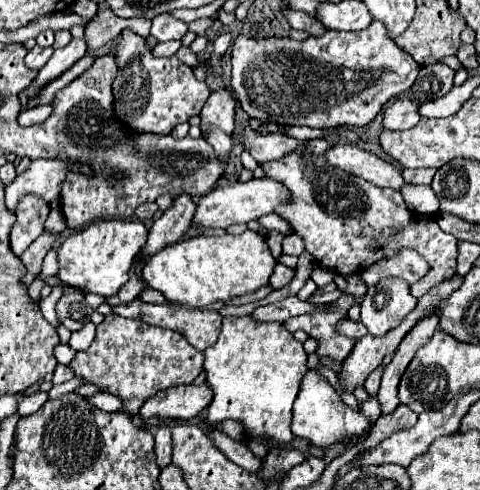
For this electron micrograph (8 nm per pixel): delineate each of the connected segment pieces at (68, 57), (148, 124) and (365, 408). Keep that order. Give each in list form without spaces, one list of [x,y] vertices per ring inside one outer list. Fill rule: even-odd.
[[[72,38],[72,42],[70,42],[68,46],[54,50],[52,58],[50,58],[50,60],[46,62],[46,66],[38,72],[36,80],[32,82],[32,86],[20,94],[22,104],[26,104],[26,100],[28,100],[30,96],[36,96],[36,94],[38,94],[38,88],[42,88],[42,86],[48,84],[50,80],[54,80],[54,78],[58,78],[62,72],[66,72],[66,70],[68,70],[76,60],[80,60],[86,52],[88,52],[88,46],[86,46],[86,40],[84,40],[84,38],[80,38],[80,40]]]
[[[124,28],[118,44],[110,50],[116,54],[118,74],[112,86],[114,114],[130,134],[170,134],[176,124],[188,122],[190,116],[200,114],[210,90],[206,82],[196,80],[192,68],[172,58],[156,58],[146,44],[146,38]]]
[[[370,396],[370,400],[366,400],[366,402],[362,404],[362,414],[368,416],[372,422],[380,418],[380,404],[378,404],[376,396]]]

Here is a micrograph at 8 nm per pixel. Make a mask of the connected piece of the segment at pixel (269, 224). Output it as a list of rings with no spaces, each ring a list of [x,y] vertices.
[[[266,214],[266,216],[260,216],[258,222],[266,228],[266,230],[278,230],[278,232],[290,232],[290,226],[286,226],[286,222],[282,222],[280,216],[276,214]]]

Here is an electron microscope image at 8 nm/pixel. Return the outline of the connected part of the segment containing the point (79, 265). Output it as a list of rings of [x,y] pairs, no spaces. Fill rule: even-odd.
[[[96,220],[68,236],[58,248],[58,278],[100,296],[114,296],[126,282],[134,256],[146,244],[148,230],[140,220]]]

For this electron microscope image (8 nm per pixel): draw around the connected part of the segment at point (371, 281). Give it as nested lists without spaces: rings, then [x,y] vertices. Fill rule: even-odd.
[[[406,248],[400,250],[400,254],[394,258],[382,258],[380,262],[374,262],[374,266],[362,272],[362,280],[366,282],[366,286],[374,286],[380,278],[396,276],[406,280],[408,284],[414,284],[426,272],[428,272],[428,262],[416,250]]]

